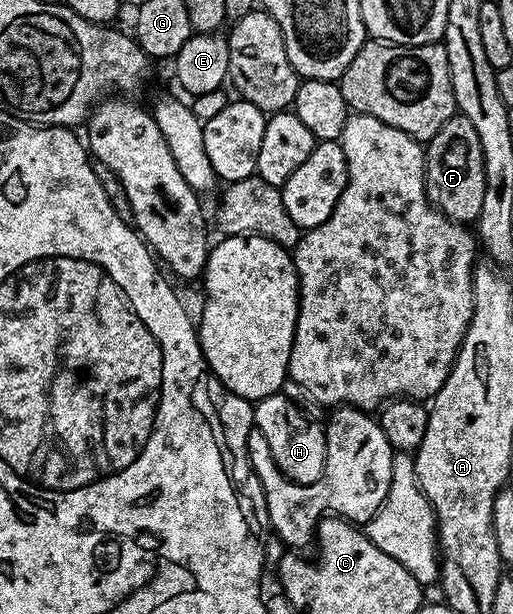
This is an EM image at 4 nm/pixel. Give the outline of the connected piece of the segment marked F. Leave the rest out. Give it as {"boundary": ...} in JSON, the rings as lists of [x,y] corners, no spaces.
{"boundary":[[[455,116],[451,120],[447,120],[447,124],[443,124],[443,128],[439,128],[439,132],[435,132],[435,136],[429,139],[425,146],[425,194],[429,198],[429,202],[433,205],[440,214],[447,216],[453,222],[462,224],[476,223],[479,216],[479,208],[483,208],[483,191],[487,185],[487,176],[483,176],[483,148],[479,148],[479,135],[475,133],[475,127],[471,125],[471,120]]]}

